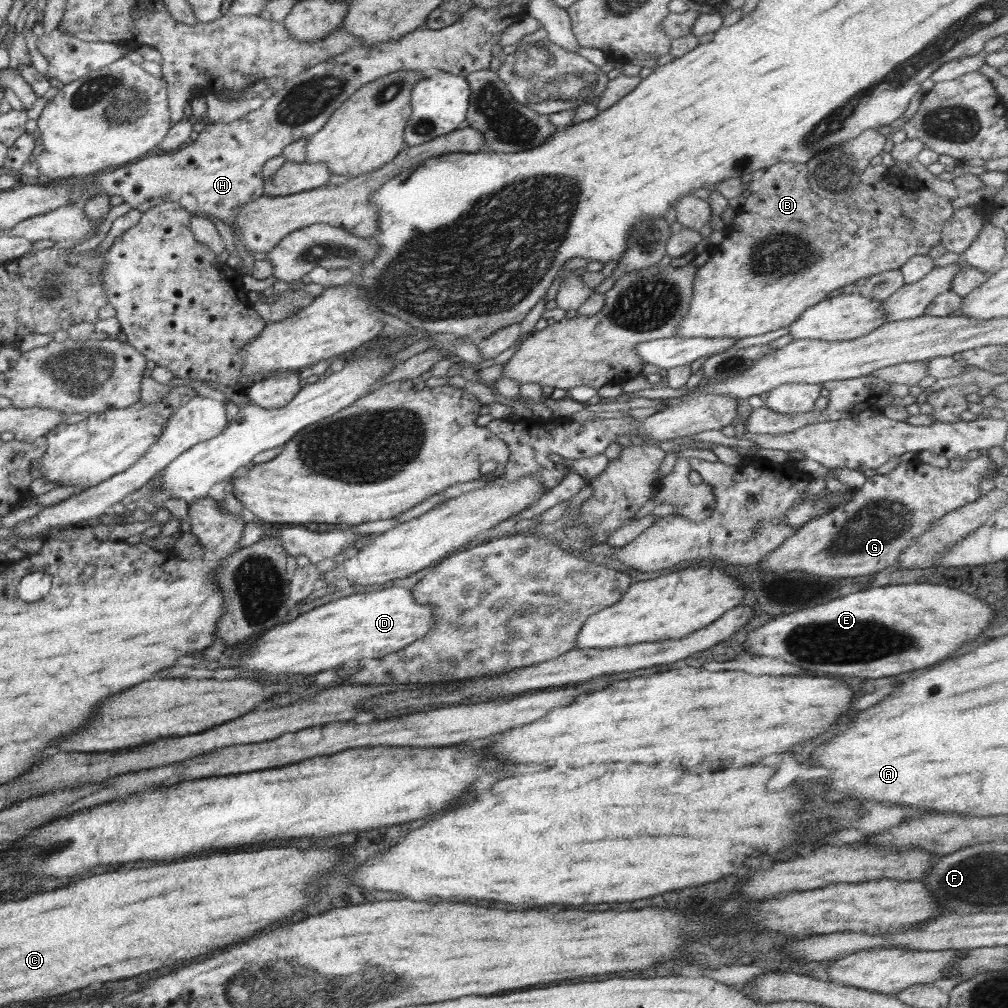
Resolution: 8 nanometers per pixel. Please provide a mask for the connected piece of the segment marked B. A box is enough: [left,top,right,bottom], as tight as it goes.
[676,162,955,340]

